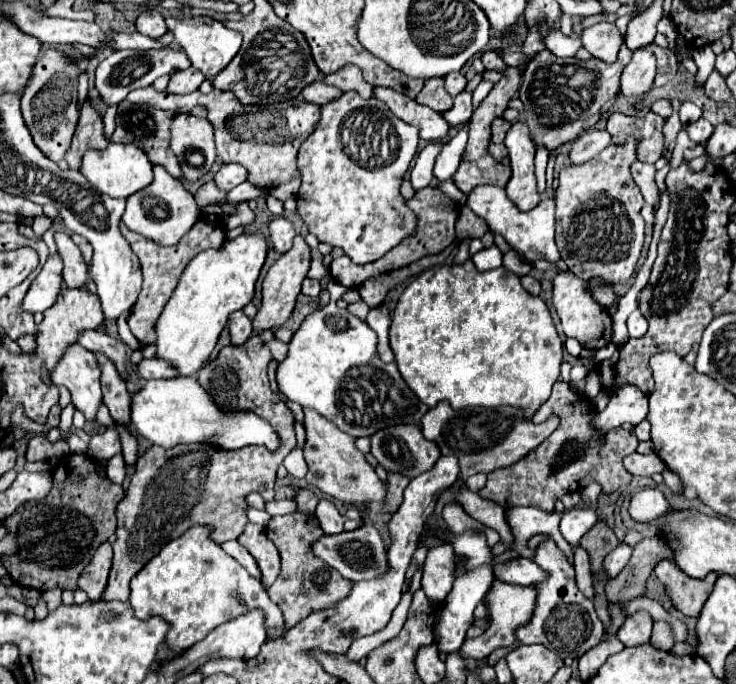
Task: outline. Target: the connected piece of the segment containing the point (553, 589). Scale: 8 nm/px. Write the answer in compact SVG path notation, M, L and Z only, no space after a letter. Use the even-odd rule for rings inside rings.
M547 539L539 545L537 549L537 557L535 563L549 575L545 581L537 583L537 599L535 599L535 611L533 617L527 625L517 629L517 639L523 645L545 645L551 651L555 651L559 657L581 657L583 653L587 653L591 647L595 647L603 635L605 635L605 627L601 623L601 619L597 617L595 609L593 609L593 601L589 601L575 583L575 569L573 565L565 559L563 551L555 545L553 539ZM569 599L583 599L577 603L571 603Z

